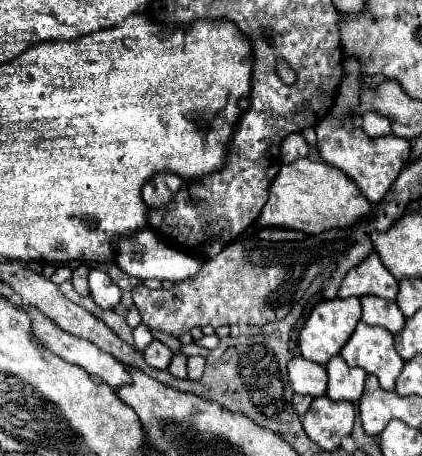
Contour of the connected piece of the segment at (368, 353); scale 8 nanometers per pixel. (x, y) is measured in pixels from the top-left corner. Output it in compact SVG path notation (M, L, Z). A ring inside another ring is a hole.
M363 322L357 324L357 328L351 334L351 338L341 348L341 356L345 358L347 364L359 366L367 374L377 376L383 390L395 390L395 378L399 376L399 372L403 370L403 364L405 364L403 358L397 354L395 346L393 346L393 334L387 328L383 328L383 326L375 326L373 328L373 326L363 324Z

